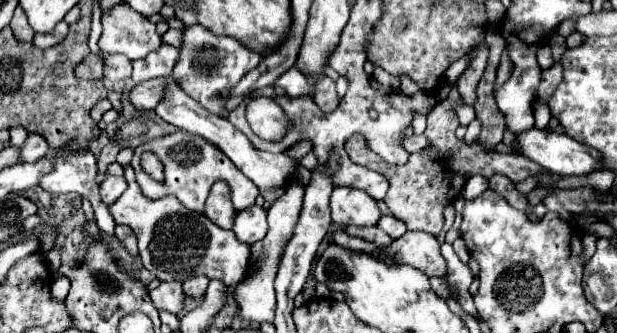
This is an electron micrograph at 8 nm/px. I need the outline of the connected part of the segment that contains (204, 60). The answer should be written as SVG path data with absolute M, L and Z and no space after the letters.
M201 25L195 27L185 27L185 37L183 37L183 47L179 49L181 57L173 69L173 77L179 81L181 89L199 101L205 109L219 117L227 117L229 113L225 111L225 101L227 93L233 85L241 81L241 77L255 69L259 61L263 59L261 53L255 53L247 47L243 47L237 39L231 37L217 37L203 29Z

